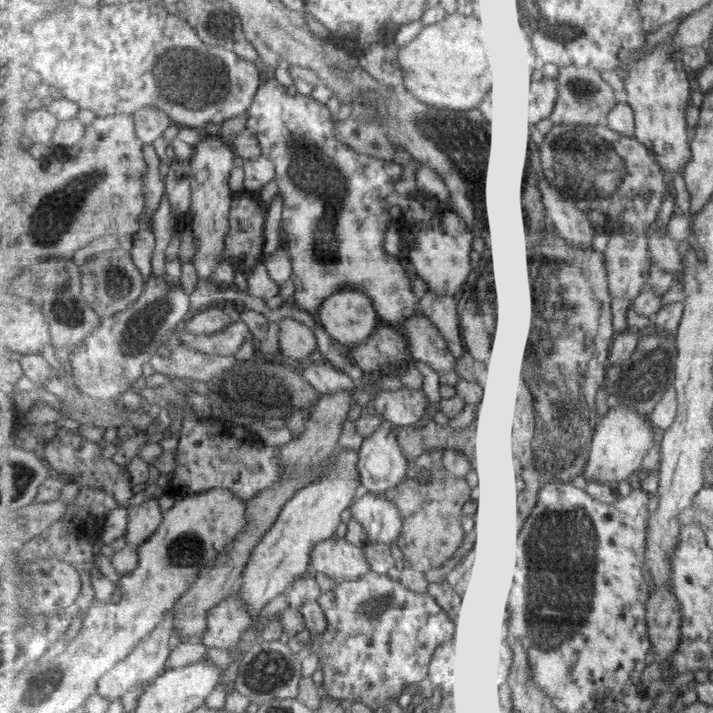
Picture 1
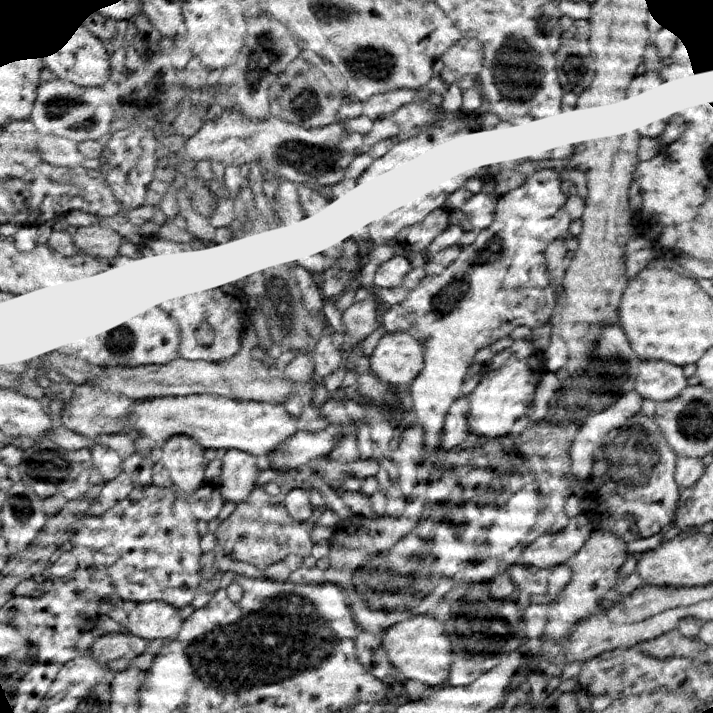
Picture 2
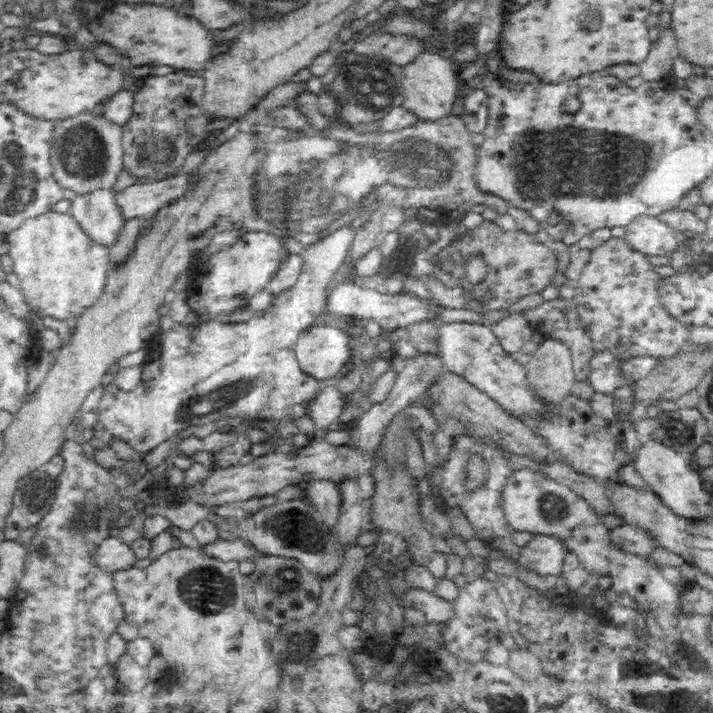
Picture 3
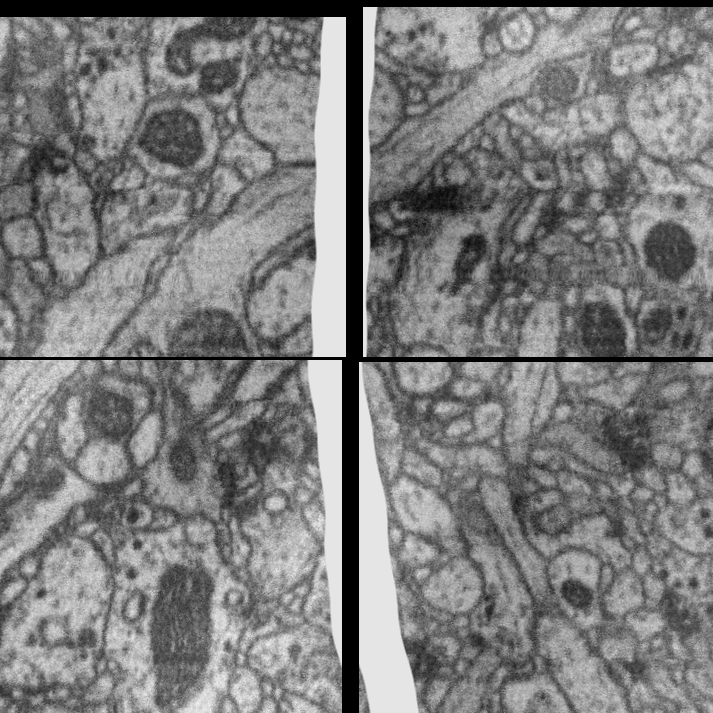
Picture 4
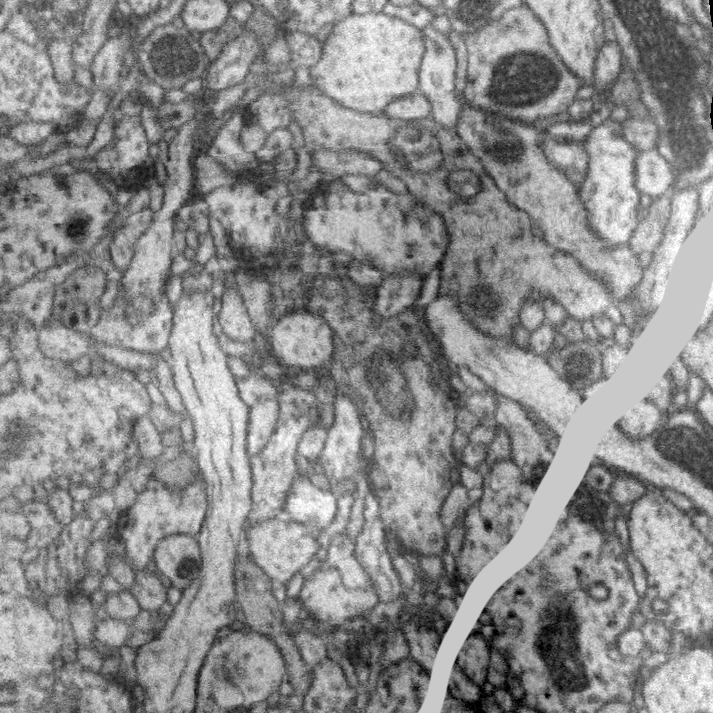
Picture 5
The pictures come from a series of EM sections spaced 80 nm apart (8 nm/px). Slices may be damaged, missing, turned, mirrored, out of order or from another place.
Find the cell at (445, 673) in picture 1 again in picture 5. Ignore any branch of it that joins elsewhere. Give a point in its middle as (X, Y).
(473, 653)

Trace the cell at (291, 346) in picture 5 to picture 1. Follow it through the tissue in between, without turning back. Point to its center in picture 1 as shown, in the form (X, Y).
(349, 317)

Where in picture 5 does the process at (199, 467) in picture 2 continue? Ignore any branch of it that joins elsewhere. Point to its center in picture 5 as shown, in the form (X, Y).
(280, 549)

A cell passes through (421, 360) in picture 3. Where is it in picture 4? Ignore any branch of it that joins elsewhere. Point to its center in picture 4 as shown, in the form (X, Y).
(488, 413)

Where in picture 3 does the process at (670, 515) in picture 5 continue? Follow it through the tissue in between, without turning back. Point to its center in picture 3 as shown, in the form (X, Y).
(594, 15)

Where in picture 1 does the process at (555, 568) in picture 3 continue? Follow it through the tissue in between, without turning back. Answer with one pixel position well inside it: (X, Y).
(143, 522)

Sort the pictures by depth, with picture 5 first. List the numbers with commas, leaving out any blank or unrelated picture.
5, 4, 3, 2, 1

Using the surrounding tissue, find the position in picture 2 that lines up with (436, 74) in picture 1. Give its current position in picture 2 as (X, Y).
(654, 315)

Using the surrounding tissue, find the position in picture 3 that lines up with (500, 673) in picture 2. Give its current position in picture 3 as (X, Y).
(373, 33)

